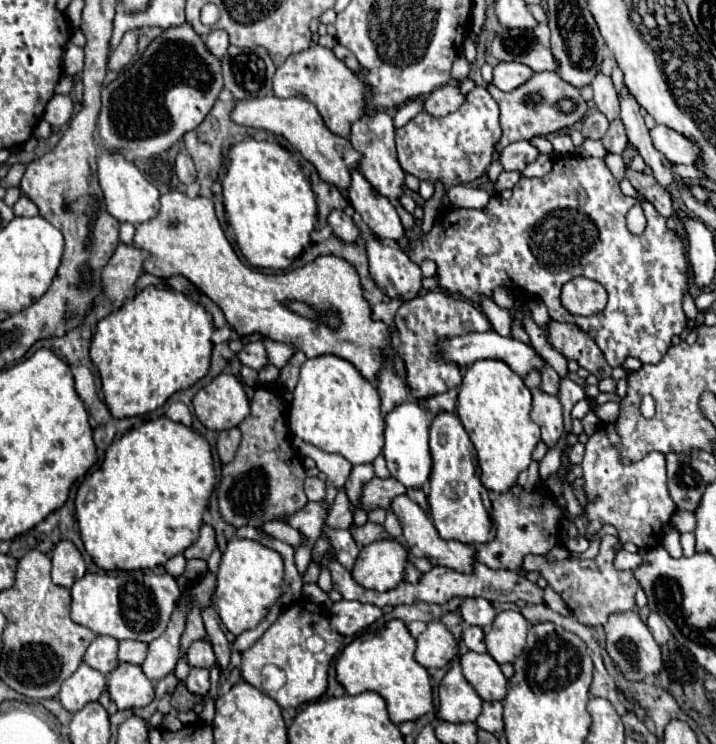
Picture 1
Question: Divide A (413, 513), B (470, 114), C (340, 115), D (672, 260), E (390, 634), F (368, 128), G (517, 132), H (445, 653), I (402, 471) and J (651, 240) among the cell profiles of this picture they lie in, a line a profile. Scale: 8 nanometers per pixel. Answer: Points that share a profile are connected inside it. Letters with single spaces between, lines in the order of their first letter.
A
B
C
D J
E
F
G
H
I

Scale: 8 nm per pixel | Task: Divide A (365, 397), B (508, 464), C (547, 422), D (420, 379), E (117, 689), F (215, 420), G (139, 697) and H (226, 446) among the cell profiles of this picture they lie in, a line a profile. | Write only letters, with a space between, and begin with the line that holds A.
A
B
C
D
E G
F
H

